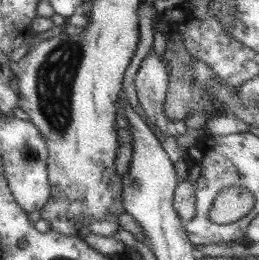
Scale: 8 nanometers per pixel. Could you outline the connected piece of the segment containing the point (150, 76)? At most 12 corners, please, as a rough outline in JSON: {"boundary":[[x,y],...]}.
{"boundary":[[151,51],[136,77],[136,96],[146,118],[174,135],[164,111],[168,62]]}

